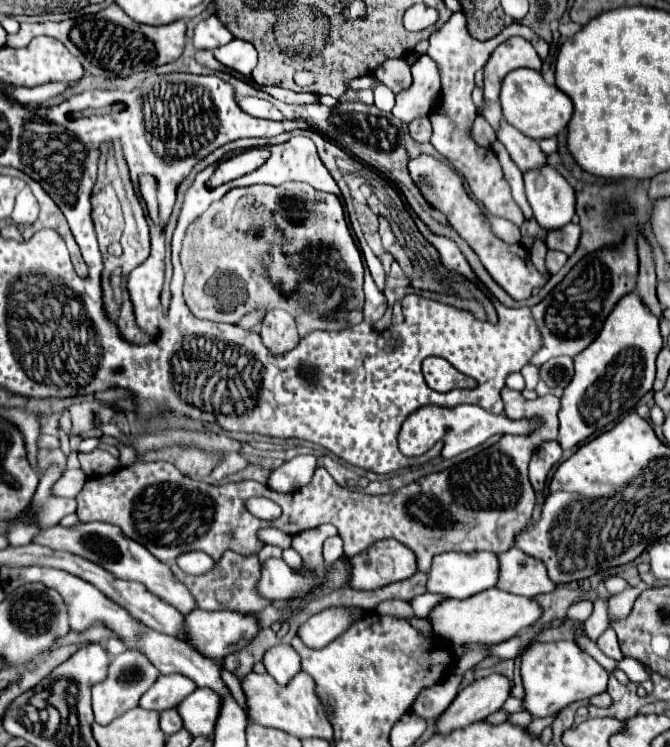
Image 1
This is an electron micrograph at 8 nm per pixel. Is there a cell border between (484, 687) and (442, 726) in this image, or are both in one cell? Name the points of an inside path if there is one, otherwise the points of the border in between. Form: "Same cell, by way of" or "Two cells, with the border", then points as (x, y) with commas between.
Same cell, by way of (457, 718)

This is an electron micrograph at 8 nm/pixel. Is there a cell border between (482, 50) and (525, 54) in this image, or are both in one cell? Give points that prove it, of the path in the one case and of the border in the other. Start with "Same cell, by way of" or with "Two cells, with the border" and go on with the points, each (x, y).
Two cells, with the border (484, 67), (491, 54), (495, 51), (495, 48), (512, 37), (523, 37), (525, 40), (528, 40), (544, 61)

